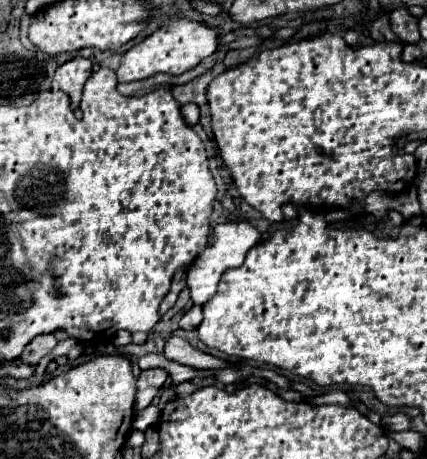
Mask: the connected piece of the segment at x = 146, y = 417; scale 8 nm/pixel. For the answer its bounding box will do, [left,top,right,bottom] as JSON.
[134,405,160,431]

